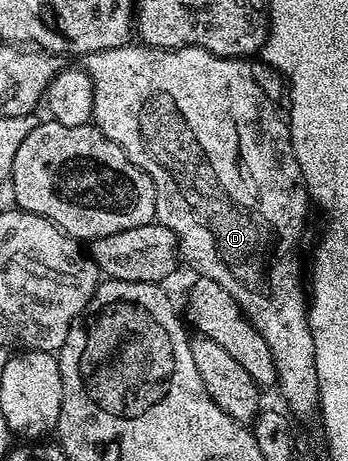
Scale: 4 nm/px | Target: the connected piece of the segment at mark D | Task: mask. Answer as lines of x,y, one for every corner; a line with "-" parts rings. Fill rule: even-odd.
126,45
107,49
106,51
96,51
84,56
83,70
89,74
93,82
93,117
92,122
97,128
155,185
155,216
156,222
167,225
171,233
175,233
177,238
177,249
180,258
194,271
194,276
202,279
215,281
215,285
223,285
227,293
241,306
241,312
248,319
249,324
256,329
259,337
267,341
267,349
271,349
271,357
275,361
277,370
276,386
281,387
281,395
289,402
288,410
294,416
313,415
319,411
319,381
315,373
315,341
311,337
309,328
309,309
307,306
307,287
301,284
301,267
297,264
297,251
293,246
301,239
301,230
305,227
305,218
309,215
311,200
308,191
305,190
305,182
299,169
299,161
295,157
293,147
289,143
289,124
277,112
277,107
265,96
265,91
261,88
259,80
253,76
252,62
244,58
223,59
218,55
198,47
180,47
174,51
165,51
162,47
147,47
144,45

